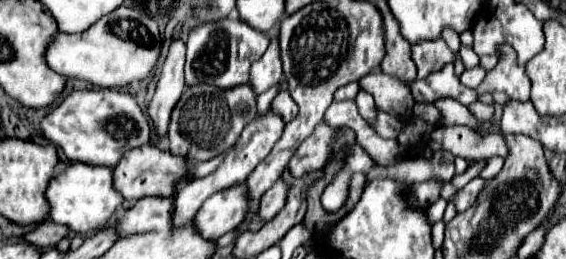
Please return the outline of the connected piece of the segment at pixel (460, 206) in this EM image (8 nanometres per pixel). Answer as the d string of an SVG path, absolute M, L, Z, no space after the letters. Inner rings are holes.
M474 177L464 189L460 189L460 191L454 195L454 199L450 199L450 203L456 207L456 213L462 213L462 211L466 211L468 207L472 207L474 201L476 201L476 197L478 197L478 191L482 191L484 185L486 185L484 179Z

